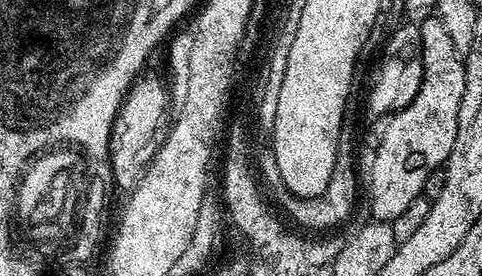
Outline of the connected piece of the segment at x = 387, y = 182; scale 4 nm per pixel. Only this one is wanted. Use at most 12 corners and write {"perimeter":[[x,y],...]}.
{"perimeter":[[443,20],[421,27],[423,80],[384,119],[363,194],[393,223],[444,167],[465,63]]}

